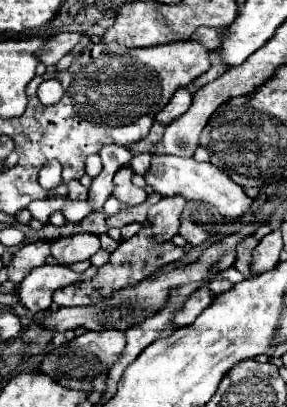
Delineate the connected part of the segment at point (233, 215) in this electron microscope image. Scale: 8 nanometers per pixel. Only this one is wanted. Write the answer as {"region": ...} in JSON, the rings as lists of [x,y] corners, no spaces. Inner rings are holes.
{"region":[[[153,156],[151,168],[145,174],[145,182],[159,192],[161,196],[183,196],[185,200],[201,200],[213,204],[219,214],[227,222],[237,222],[243,214],[249,212],[253,200],[245,194],[245,190],[235,184],[225,172],[215,168],[209,162],[197,162],[195,158],[179,158],[179,156]]]}

